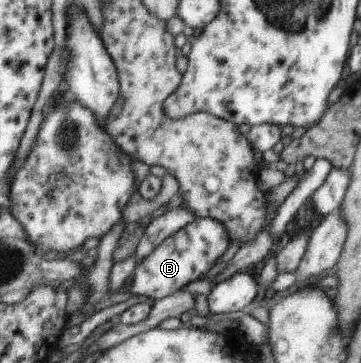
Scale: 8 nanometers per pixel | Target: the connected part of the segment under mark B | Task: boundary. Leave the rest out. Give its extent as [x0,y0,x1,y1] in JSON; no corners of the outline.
[130,217,233,300]

